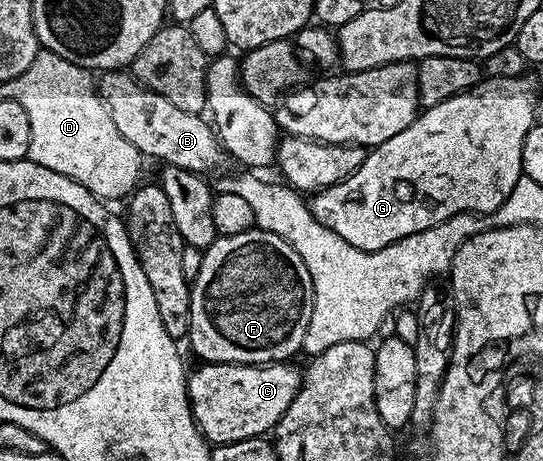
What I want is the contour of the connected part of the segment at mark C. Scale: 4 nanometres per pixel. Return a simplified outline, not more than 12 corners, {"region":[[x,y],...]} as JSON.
{"region":[[293,362],[202,363],[189,409],[210,445],[272,433]]}

